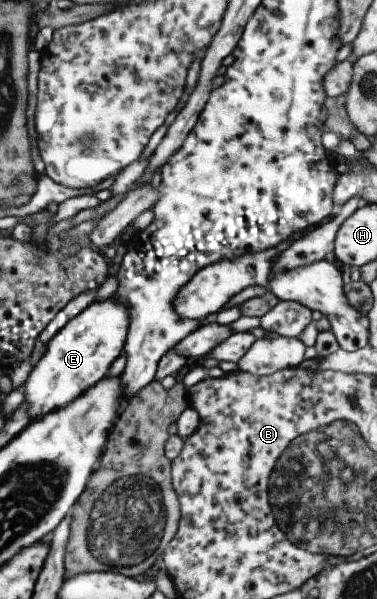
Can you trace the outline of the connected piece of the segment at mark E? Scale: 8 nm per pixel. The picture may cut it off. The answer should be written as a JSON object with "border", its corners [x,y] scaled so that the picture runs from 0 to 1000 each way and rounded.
{"border":[[[292,492],[273,501],[247,501],[154,549],[61,638],[61,669],[72,671],[82,703],[175,678],[202,659],[281,628],[292,606],[324,591],[340,546],[340,513]]]}

